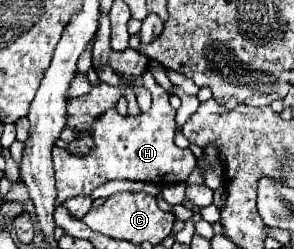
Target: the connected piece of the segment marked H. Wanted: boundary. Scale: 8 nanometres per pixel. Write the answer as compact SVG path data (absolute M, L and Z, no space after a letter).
M150 71L142 75L144 85L152 93L152 107L138 117L122 117L118 111L110 109L94 121L92 139L94 147L86 155L70 153L66 149L52 149L52 161L56 171L56 205L64 203L70 197L78 197L82 193L90 195L102 183L124 179L124 181L144 181L158 187L168 187L174 183L184 183L194 169L194 153L190 149L182 149L174 143L176 135L176 111L170 105L170 93L156 83Z

